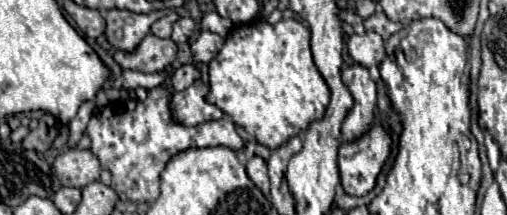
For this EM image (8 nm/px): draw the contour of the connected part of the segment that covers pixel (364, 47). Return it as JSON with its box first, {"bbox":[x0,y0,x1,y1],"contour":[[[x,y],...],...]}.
{"bbox":[348,32,386,68],"contour":[[[366,32],[364,36],[350,36],[348,52],[352,60],[364,68],[378,66],[386,58],[384,40],[376,32]]]}

